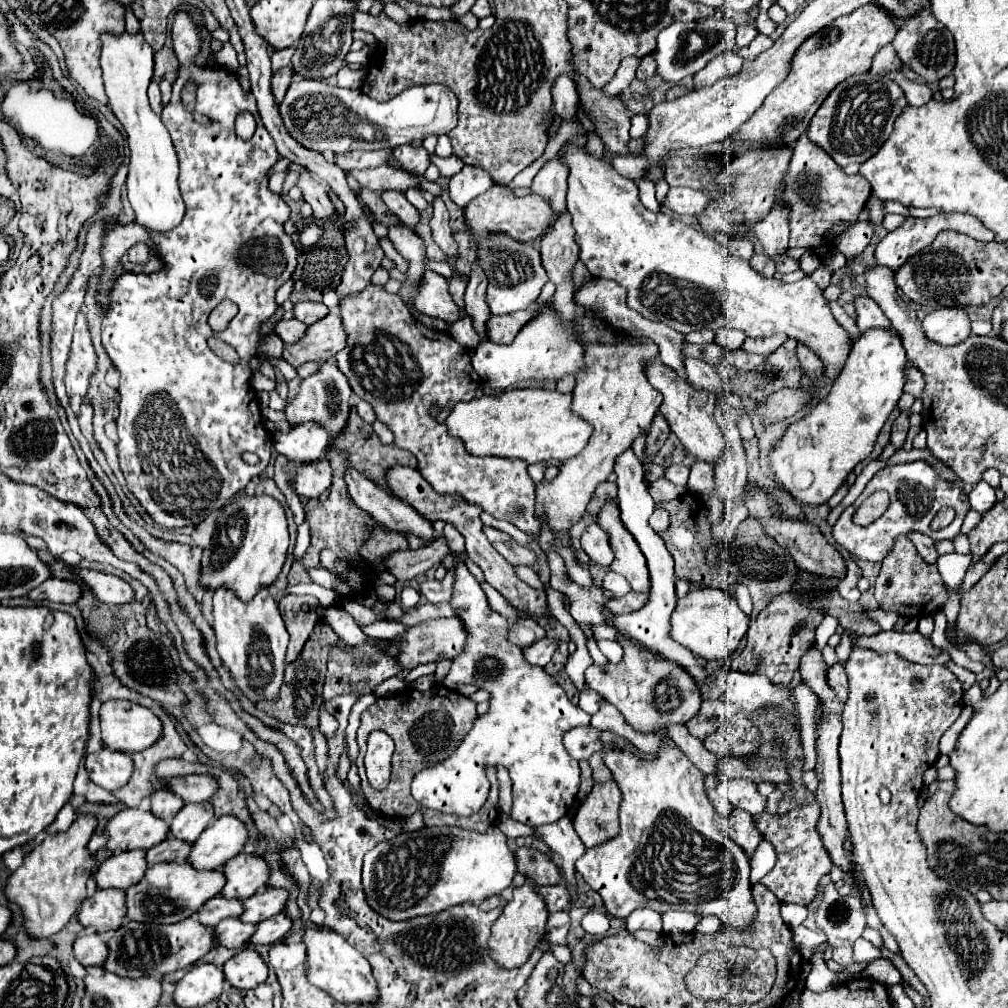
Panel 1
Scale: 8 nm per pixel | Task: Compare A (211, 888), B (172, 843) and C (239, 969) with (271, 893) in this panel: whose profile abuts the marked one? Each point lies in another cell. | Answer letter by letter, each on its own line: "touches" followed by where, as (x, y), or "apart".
A: apart
B: apart
C: apart

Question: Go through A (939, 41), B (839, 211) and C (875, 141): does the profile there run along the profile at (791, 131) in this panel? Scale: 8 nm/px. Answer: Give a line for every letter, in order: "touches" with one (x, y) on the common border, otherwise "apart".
A: touches (896, 33)
B: touches (799, 136)
C: touches (831, 92)

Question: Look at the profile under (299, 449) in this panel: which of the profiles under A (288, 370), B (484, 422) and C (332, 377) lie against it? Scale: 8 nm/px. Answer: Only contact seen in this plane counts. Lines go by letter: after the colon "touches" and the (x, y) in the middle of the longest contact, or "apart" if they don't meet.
A: apart
B: apart
C: touches (319, 423)

